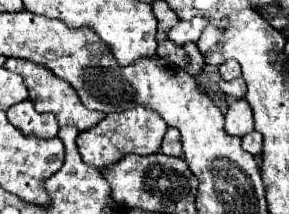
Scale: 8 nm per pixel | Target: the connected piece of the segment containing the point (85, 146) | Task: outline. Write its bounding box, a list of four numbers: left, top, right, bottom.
[76,105,168,169]

